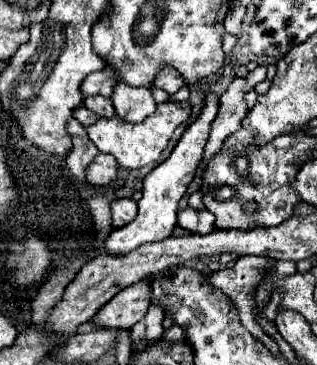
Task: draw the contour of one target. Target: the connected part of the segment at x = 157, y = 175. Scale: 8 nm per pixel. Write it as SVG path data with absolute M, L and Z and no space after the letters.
M208 94L206 98L206 106L202 108L202 114L190 124L190 128L182 134L182 138L178 140L176 148L172 150L172 154L168 156L166 162L162 162L160 166L156 166L146 178L144 178L144 188L142 188L142 198L138 200L138 216L128 222L126 226L112 230L104 242L106 252L108 254L128 254L132 250L136 250L142 244L148 242L160 242L172 236L172 230L176 228L176 212L178 212L178 202L180 198L186 194L188 184L194 178L196 166L202 160L202 152L208 140L208 132L210 132L210 124L216 118L218 112L218 98L214 94Z

